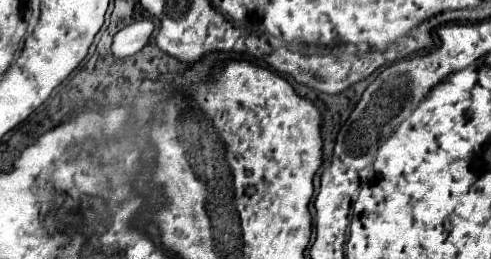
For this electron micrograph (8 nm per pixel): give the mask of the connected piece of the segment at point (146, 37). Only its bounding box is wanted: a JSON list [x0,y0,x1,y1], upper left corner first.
[112,19,154,57]

